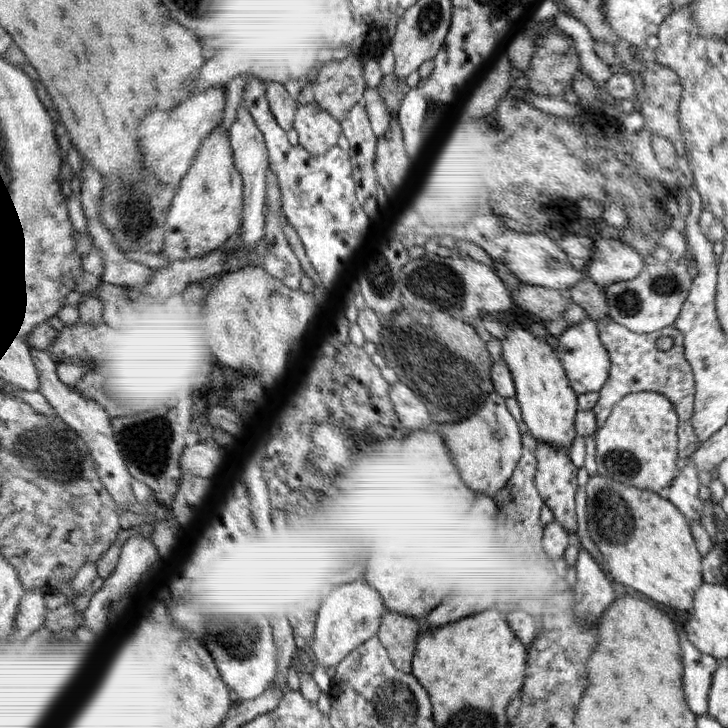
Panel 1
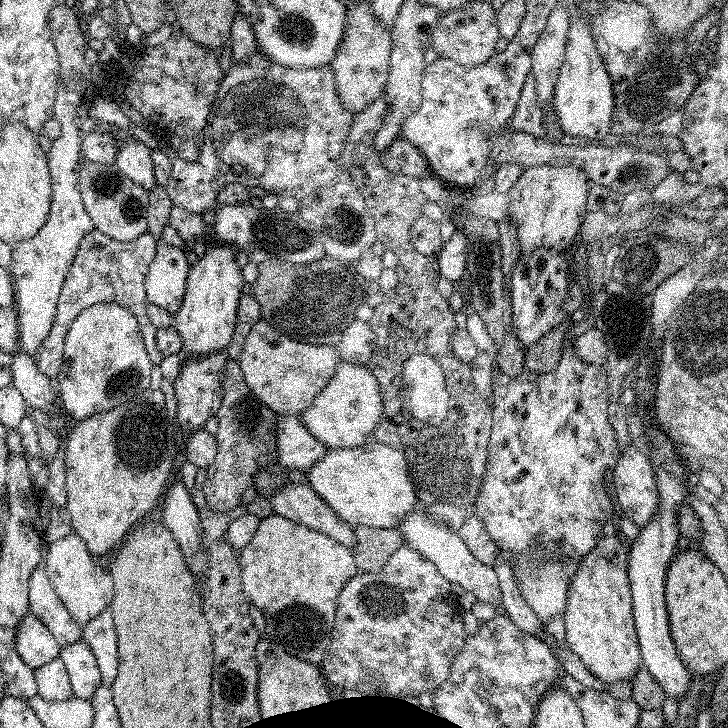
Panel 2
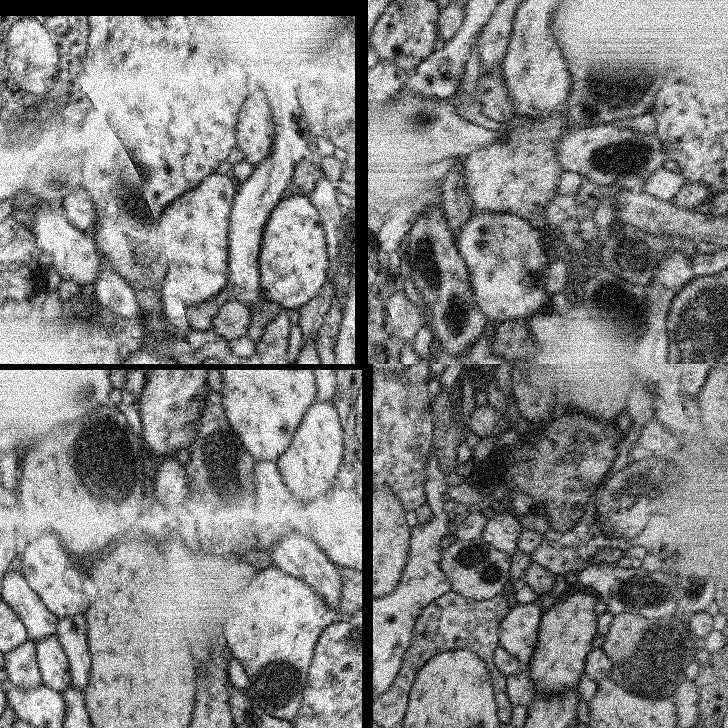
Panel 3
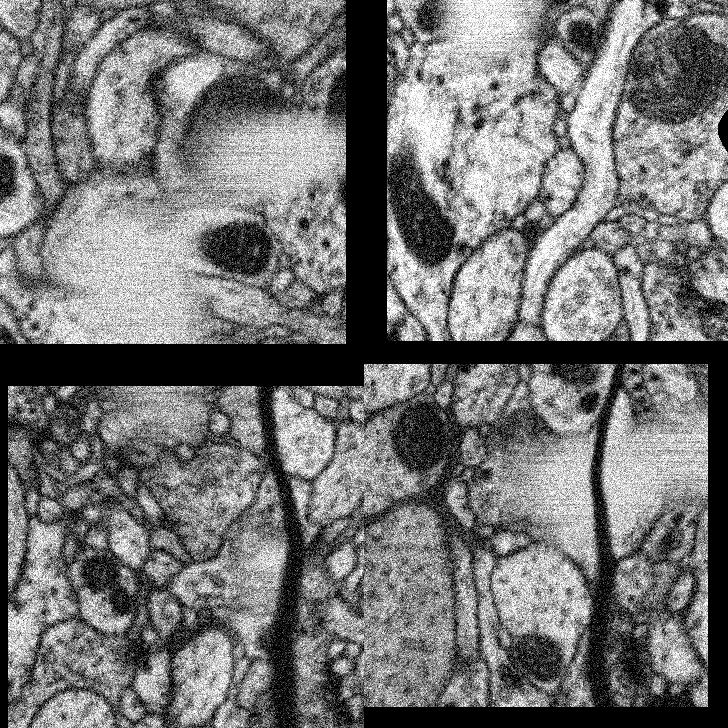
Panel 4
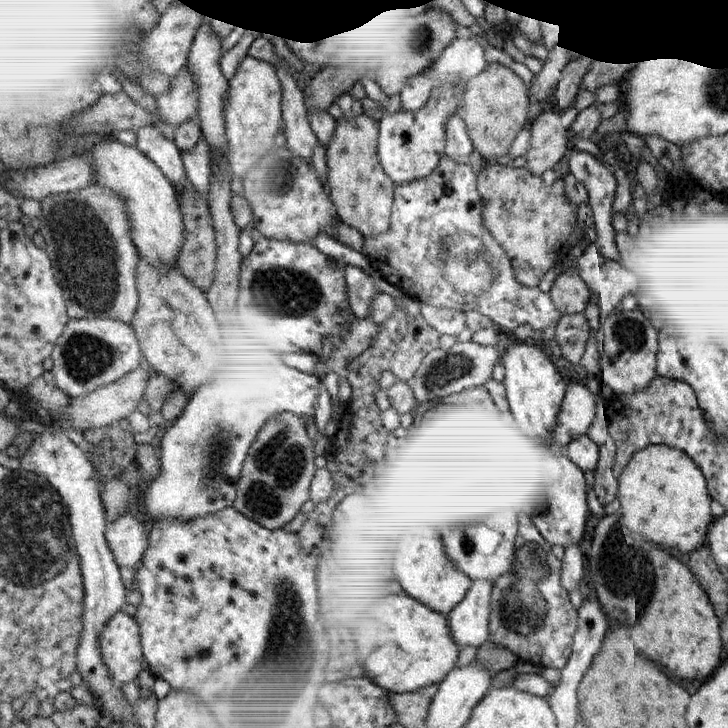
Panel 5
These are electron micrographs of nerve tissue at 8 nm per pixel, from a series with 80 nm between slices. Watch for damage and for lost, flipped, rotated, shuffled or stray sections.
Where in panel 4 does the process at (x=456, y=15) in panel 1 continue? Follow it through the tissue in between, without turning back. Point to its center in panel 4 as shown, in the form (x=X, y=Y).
(x=302, y=444)

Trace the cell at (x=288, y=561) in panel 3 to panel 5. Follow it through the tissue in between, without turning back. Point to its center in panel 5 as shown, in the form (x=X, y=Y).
(x=462, y=689)

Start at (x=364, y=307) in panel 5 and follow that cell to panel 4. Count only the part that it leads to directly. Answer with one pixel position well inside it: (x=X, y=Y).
(x=341, y=560)

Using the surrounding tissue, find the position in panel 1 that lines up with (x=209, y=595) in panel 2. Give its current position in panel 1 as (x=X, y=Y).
(x=569, y=678)

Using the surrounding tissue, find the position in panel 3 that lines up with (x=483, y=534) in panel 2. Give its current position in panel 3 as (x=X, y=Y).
(x=90, y=197)

